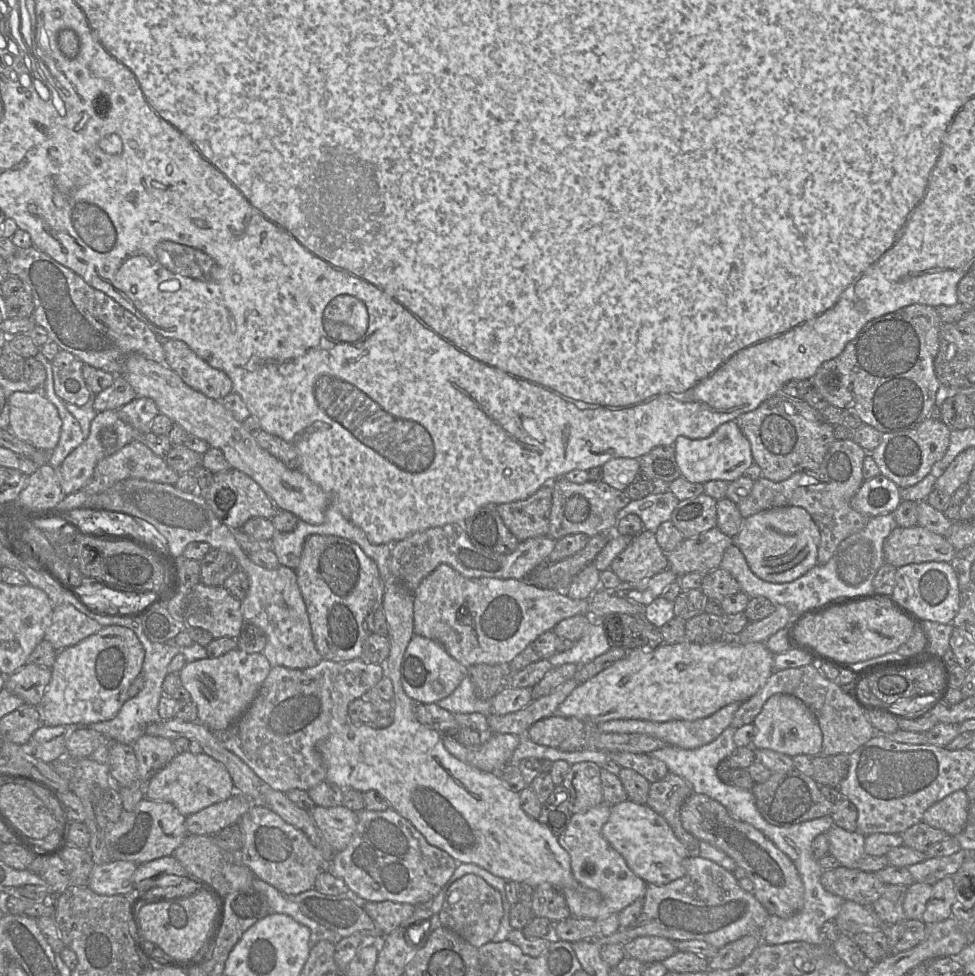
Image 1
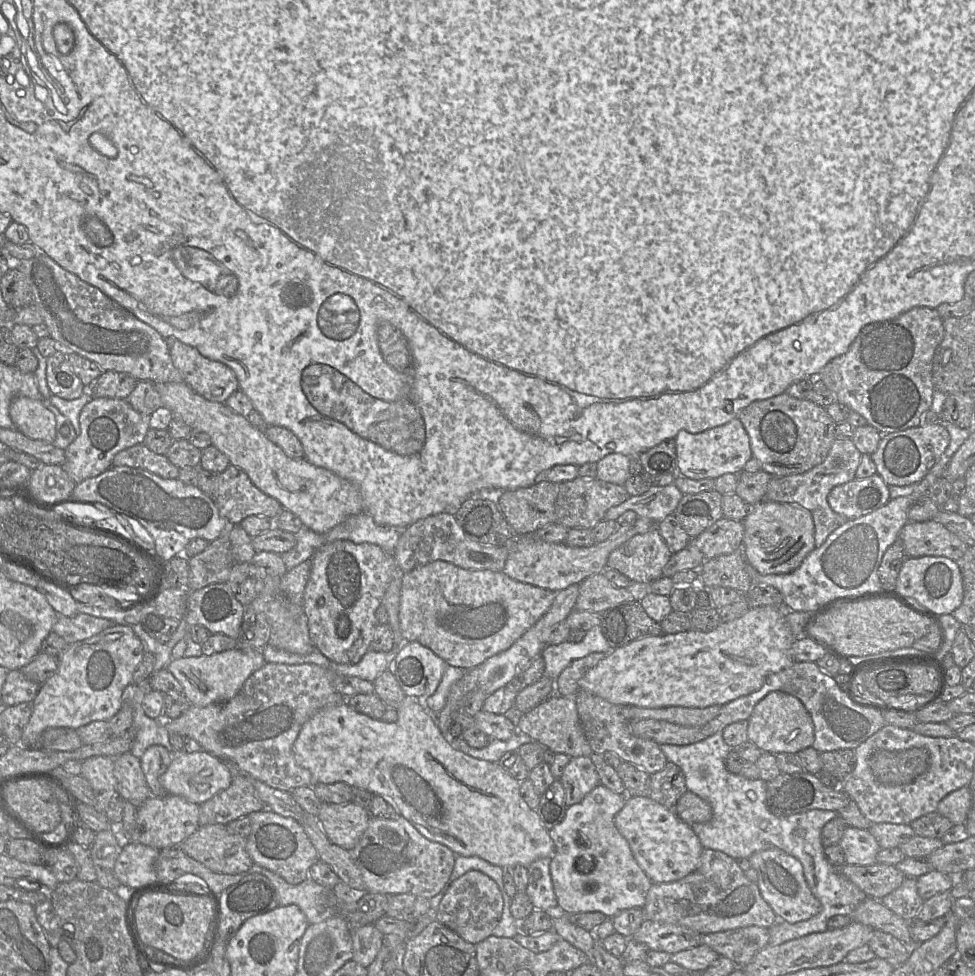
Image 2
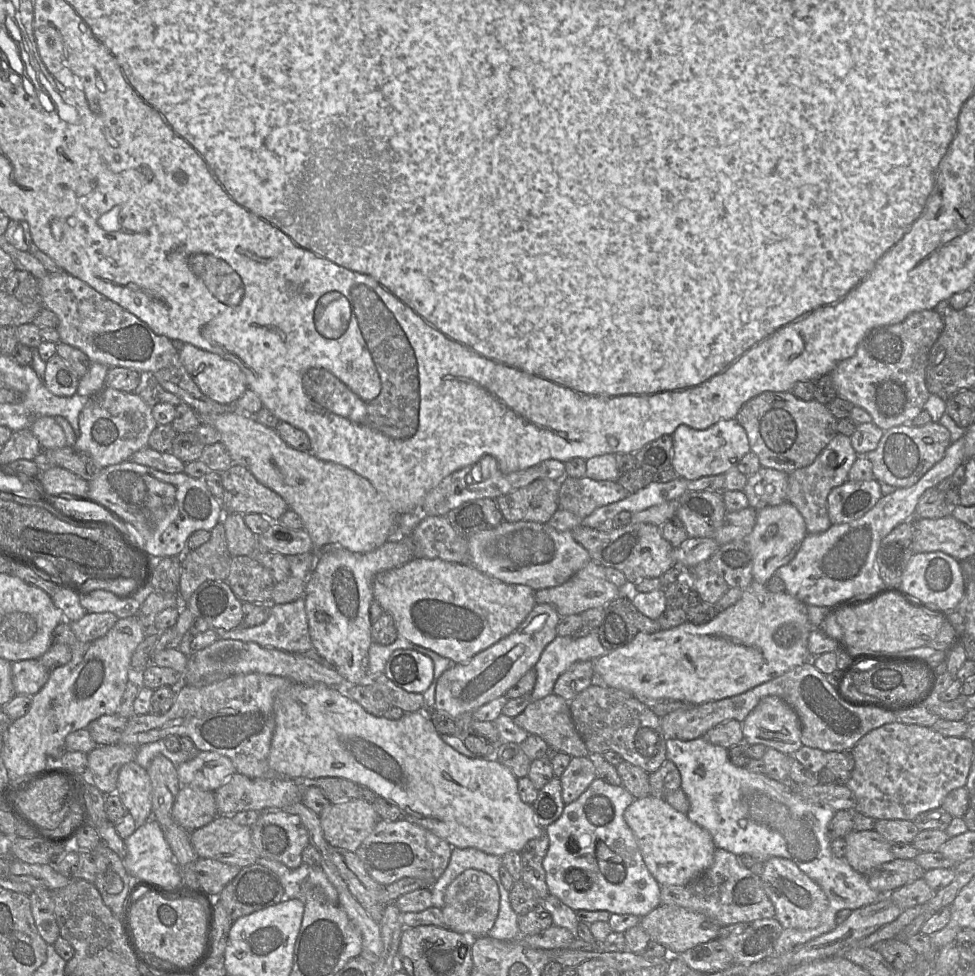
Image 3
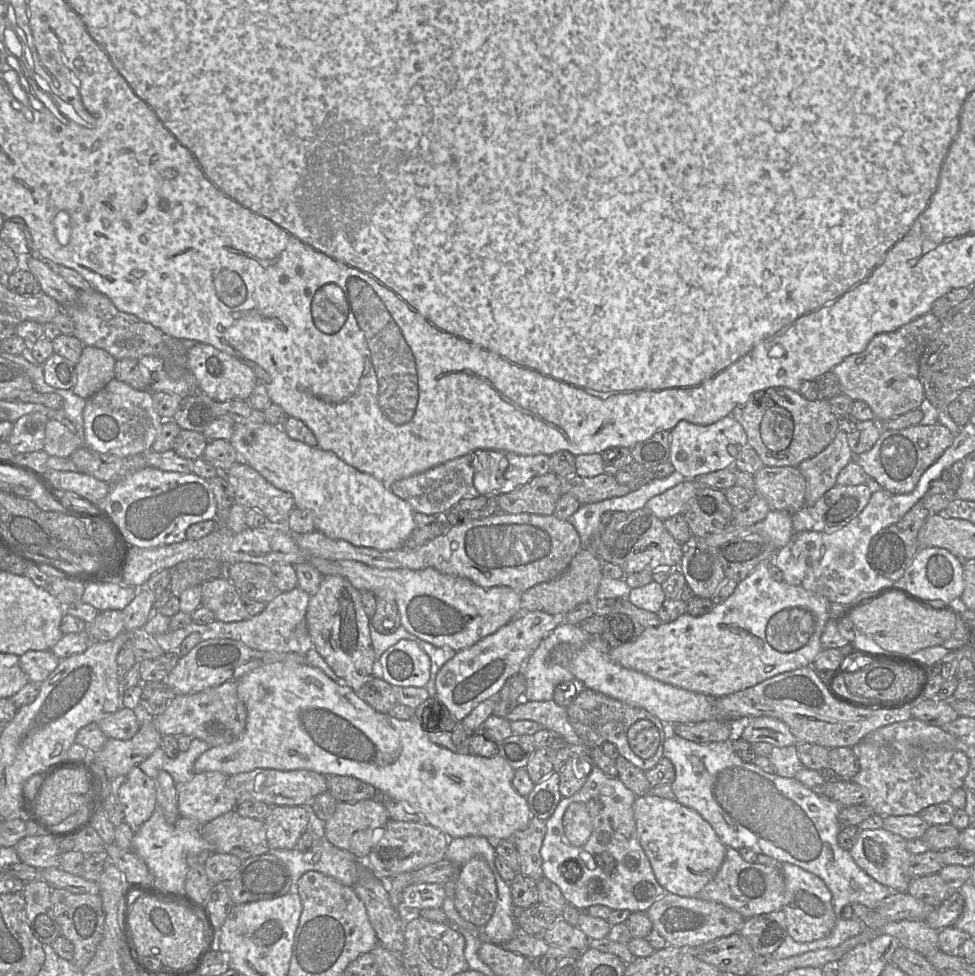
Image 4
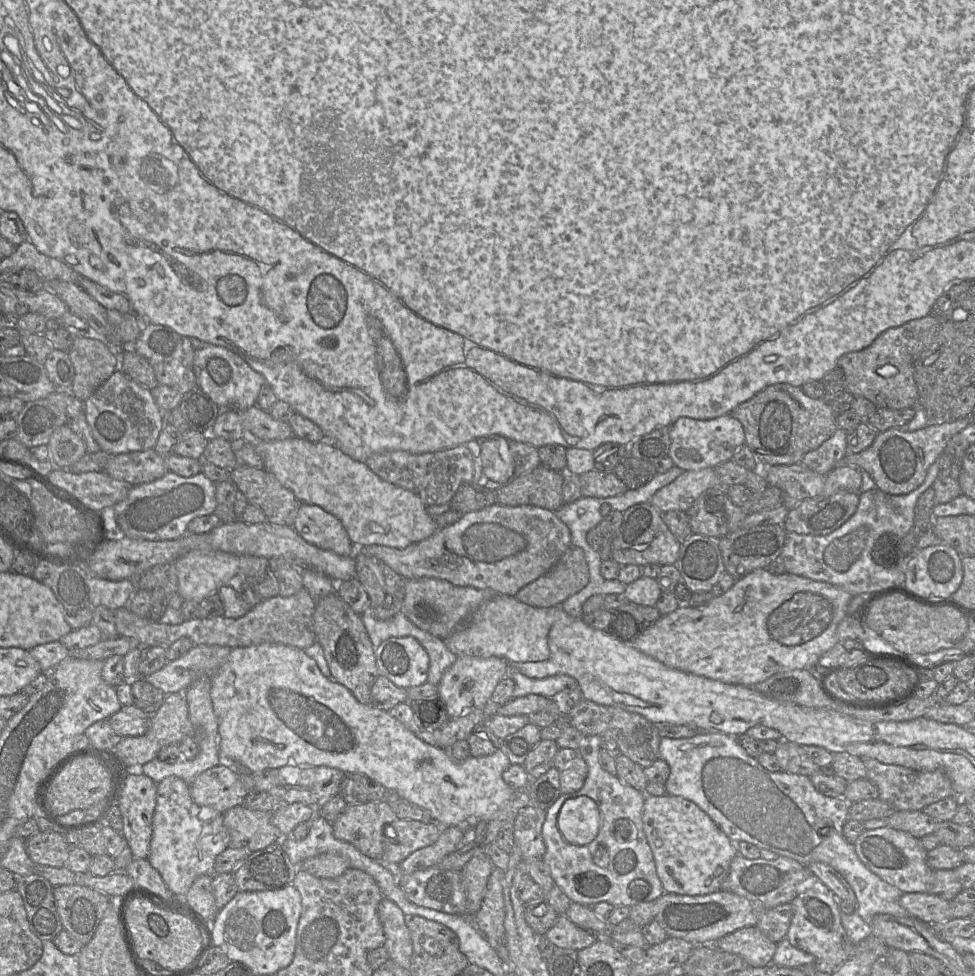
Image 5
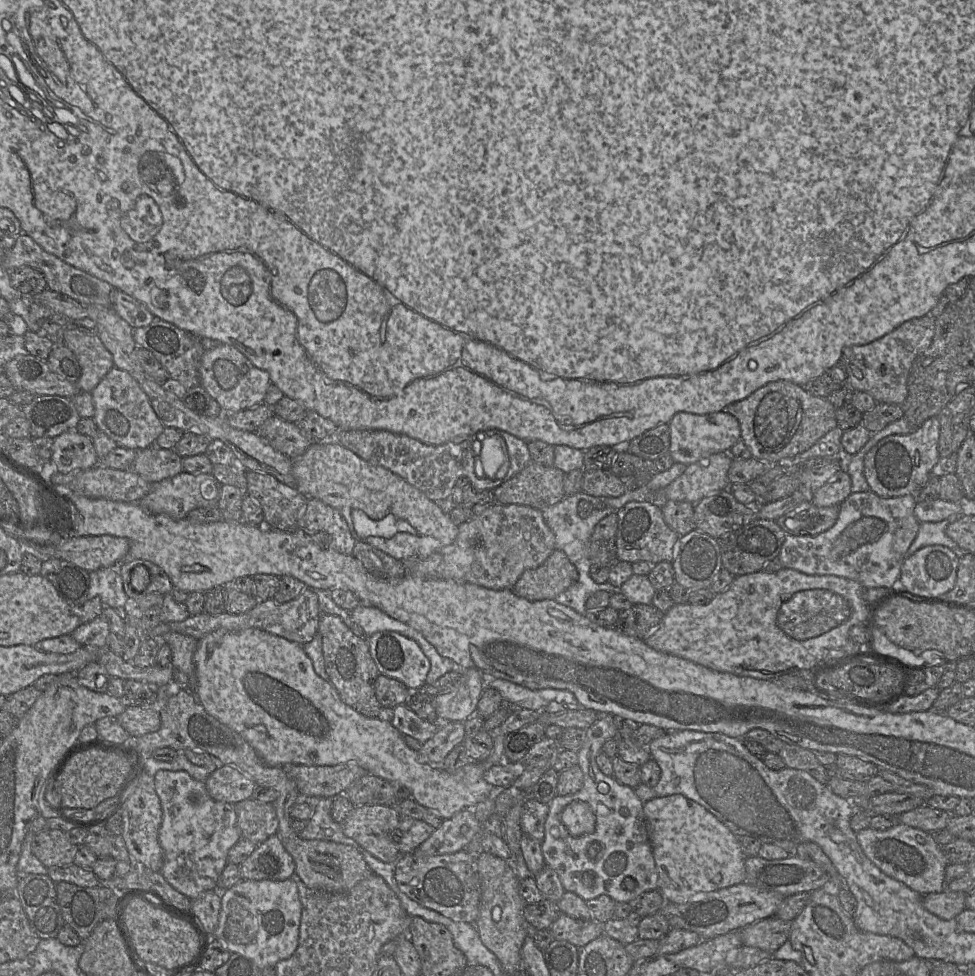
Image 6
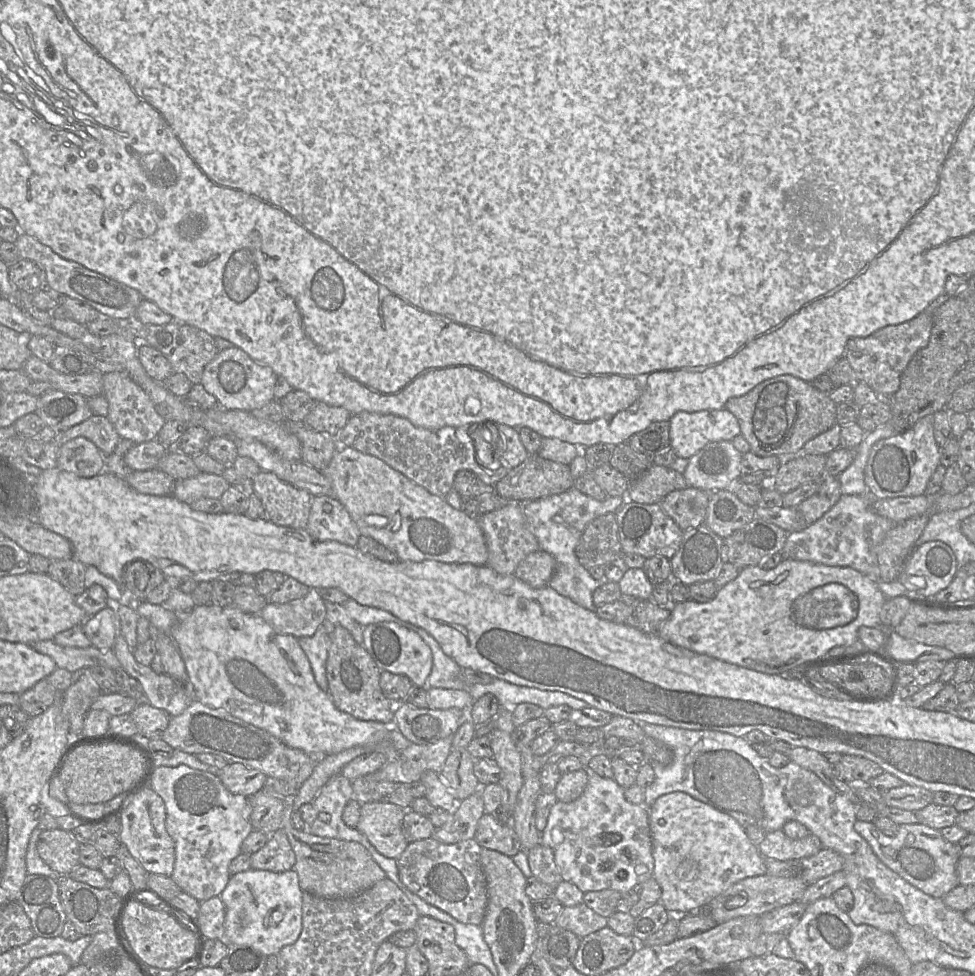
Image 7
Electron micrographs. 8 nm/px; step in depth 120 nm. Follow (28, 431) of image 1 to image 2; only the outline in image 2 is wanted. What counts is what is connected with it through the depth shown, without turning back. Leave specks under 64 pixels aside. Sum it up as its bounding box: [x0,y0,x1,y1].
[10,397,56,444]

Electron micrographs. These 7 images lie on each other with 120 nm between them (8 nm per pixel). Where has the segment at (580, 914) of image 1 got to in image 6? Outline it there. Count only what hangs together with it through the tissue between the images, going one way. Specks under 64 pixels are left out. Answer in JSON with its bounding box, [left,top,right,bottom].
[541,714,658,903]

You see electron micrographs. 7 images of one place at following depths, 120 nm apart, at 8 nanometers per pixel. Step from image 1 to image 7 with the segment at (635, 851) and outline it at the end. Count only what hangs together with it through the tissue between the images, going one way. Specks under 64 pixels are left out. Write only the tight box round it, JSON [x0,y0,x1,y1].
[648,791,766,915]

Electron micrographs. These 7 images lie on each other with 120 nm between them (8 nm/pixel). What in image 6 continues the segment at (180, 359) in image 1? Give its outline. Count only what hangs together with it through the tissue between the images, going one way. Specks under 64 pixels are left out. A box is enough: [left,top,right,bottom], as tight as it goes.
[200,344,270,414]

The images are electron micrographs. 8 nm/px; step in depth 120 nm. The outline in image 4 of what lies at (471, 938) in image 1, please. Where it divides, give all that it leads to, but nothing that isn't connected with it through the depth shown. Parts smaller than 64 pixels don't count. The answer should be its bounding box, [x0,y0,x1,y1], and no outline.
[454,857,496,928]

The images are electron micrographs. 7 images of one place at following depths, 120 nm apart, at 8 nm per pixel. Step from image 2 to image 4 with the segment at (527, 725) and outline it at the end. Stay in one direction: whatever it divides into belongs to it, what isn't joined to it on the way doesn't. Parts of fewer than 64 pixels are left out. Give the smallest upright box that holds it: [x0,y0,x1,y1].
[505,699,583,749]

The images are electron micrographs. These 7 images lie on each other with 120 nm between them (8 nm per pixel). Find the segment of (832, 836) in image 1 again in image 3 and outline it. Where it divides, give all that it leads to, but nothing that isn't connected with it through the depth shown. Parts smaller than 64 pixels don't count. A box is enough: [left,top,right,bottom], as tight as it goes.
[845,830,894,876]

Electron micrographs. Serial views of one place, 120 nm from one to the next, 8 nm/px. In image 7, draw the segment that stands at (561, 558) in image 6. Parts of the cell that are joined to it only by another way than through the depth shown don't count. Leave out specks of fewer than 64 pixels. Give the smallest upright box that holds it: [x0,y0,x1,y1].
[514,551,556,588]

